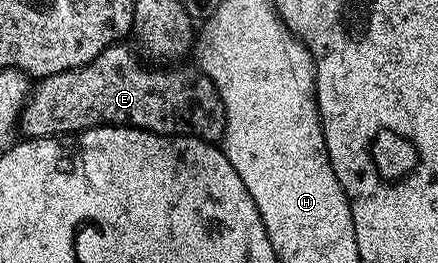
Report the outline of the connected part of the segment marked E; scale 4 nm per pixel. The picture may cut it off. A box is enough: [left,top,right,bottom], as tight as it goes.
[18,44,226,143]

